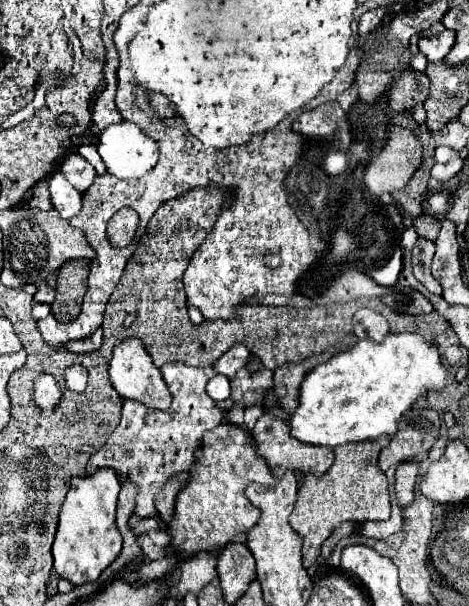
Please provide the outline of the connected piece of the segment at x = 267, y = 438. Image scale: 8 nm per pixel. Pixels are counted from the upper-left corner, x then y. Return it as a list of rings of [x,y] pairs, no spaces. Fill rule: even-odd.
[[[263,412],[263,416],[257,420],[255,428],[251,430],[255,444],[257,444],[257,454],[261,454],[265,458],[265,462],[269,464],[273,476],[281,476],[285,468],[291,470],[301,470],[301,472],[315,472],[315,474],[323,474],[329,470],[329,466],[333,464],[333,448],[327,446],[309,446],[303,442],[297,442],[297,438],[291,436],[289,424],[269,412]]]

